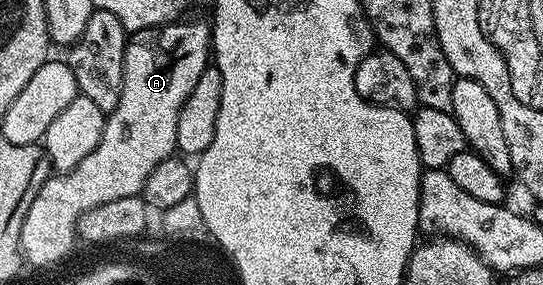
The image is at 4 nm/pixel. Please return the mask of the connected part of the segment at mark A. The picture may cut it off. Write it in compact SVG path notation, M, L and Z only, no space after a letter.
M191 19L188 23L184 21L172 21L156 30L155 35L151 39L151 43L135 43L128 42L125 49L125 61L123 62L123 88L121 89L121 97L117 101L117 109L113 109L107 115L105 121L105 129L101 133L101 141L97 141L97 149L93 149L93 153L89 153L89 157L83 158L80 163L73 169L62 173L52 174L41 185L41 189L37 189L37 197L33 197L33 205L29 205L29 213L25 213L25 221L21 225L21 237L19 238L19 249L24 260L27 259L35 267L51 267L54 263L59 263L77 244L77 232L79 230L79 219L89 213L89 209L97 209L97 205L109 205L109 201L121 201L121 197L133 197L134 195L142 196L145 181L149 181L149 173L153 173L153 169L157 169L157 165L161 165L161 161L172 158L177 151L177 117L181 113L181 105L185 105L185 101L189 97L189 93L193 93L193 85L197 85L197 80L201 78L201 73L209 66L209 60L213 55L211 46L211 28L205 22L198 23L197 20Z

